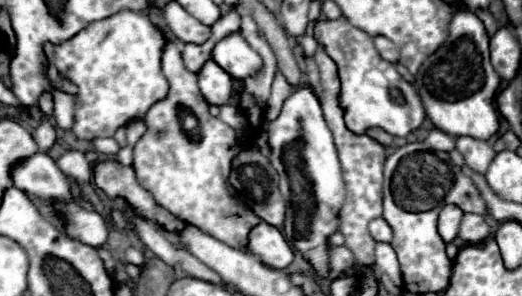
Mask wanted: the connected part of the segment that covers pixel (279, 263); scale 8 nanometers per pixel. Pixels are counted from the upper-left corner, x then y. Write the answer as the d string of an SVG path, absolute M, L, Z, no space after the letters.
M260 223L250 231L248 251L260 255L274 269L284 269L294 259L294 249L288 245L284 233L270 223Z

